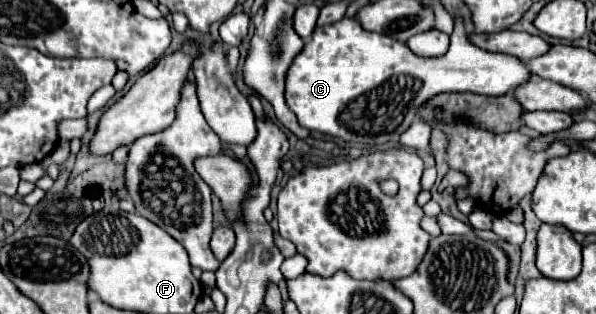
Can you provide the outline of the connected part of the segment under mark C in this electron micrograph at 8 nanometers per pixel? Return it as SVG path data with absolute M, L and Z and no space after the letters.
M351 17L317 27L287 73L285 99L289 109L307 129L329 133L343 141L383 145L391 139L397 141L413 123L417 111L437 93L471 91L499 97L533 79L525 61L479 49L469 41L463 19L455 17L453 21L451 45L441 57L415 55L407 43L367 31Z

